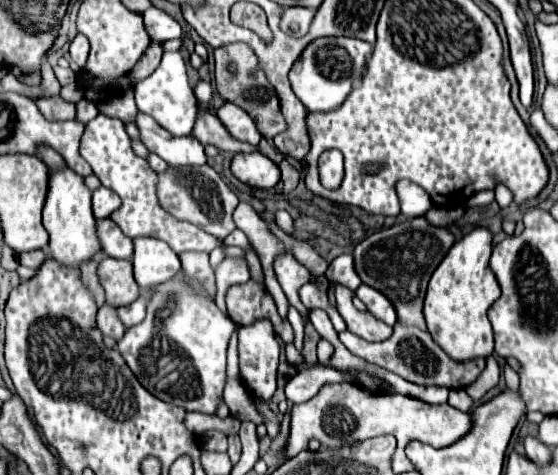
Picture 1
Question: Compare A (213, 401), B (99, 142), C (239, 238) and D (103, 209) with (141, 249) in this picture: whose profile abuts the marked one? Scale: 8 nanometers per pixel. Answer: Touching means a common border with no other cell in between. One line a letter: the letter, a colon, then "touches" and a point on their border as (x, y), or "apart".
A: touches (167, 279)
B: touches (161, 240)
C: apart
D: apart

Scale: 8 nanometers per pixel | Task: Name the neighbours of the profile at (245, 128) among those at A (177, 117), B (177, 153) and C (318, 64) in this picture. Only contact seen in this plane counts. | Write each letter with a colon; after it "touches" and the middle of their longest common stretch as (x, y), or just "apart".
A: apart
B: apart
C: apart

